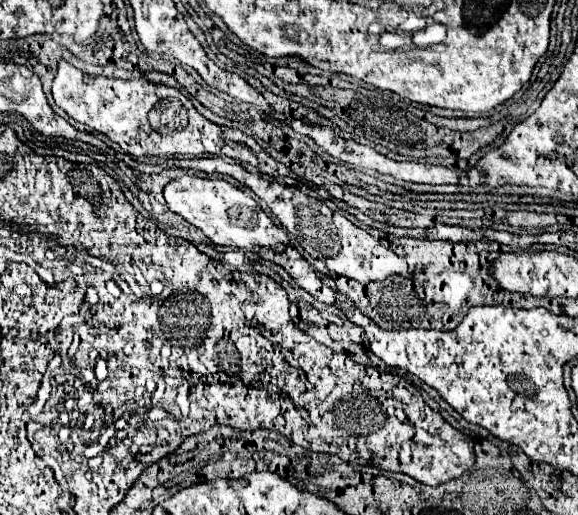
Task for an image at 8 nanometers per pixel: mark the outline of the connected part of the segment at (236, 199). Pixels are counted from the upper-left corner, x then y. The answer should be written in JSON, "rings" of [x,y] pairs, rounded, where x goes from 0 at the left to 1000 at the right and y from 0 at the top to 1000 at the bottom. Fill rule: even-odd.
{"rings":[[[315,342],[292,353],[284,365],[284,384],[287,396],[298,412],[311,416],[322,431],[329,431],[332,439],[339,439],[343,447],[356,450],[356,458],[377,474],[377,478],[412,478],[433,489],[443,489],[450,501],[467,505],[474,513],[484,513],[505,540],[509,548],[529,563],[533,571],[540,571],[547,583],[567,590],[567,594],[581,594],[592,598],[592,606],[599,610],[602,602],[612,610],[616,594],[606,586],[606,579],[599,579],[595,571],[588,571],[588,563],[581,563],[581,551],[571,536],[550,528],[498,466],[495,450],[488,443],[481,443],[464,416],[457,416],[457,408],[446,400],[446,392],[429,381],[426,373],[412,369],[408,361],[401,361],[398,353],[388,350],[367,350],[367,346],[339,346],[339,342]]]}

